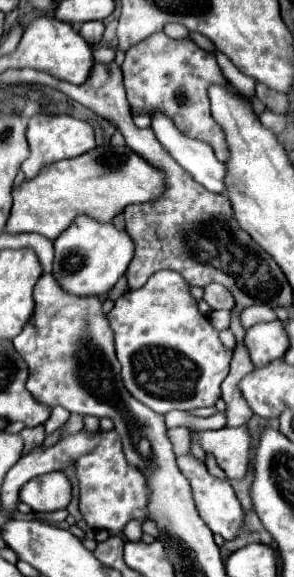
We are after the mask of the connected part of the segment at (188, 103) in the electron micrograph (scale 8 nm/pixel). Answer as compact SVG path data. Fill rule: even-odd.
M158 32L126 52L122 72L128 102L136 114L150 116L152 112L162 112L182 134L210 144L218 160L228 160L228 144L224 132L212 118L208 98L212 84L226 84L214 54L198 48L192 40L172 40L164 32Z

